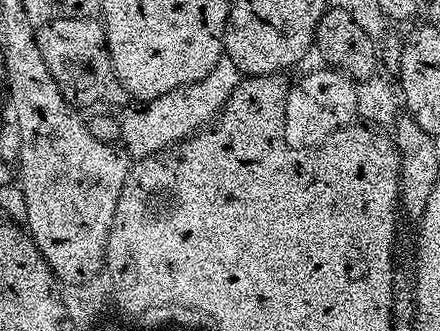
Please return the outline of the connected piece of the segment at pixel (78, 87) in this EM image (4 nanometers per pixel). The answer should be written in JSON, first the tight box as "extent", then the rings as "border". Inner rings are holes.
{"extent":[36,18,113,108],"border":[[[54,18],[36,31],[39,52],[58,83],[63,97],[74,108],[89,107],[101,99],[105,86],[111,83],[113,66],[109,50],[105,48],[105,24],[100,18],[60,19]]]}

